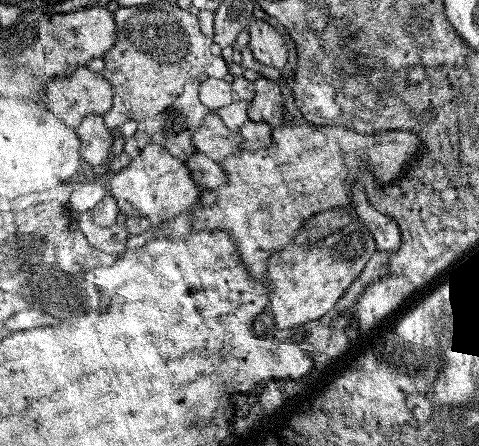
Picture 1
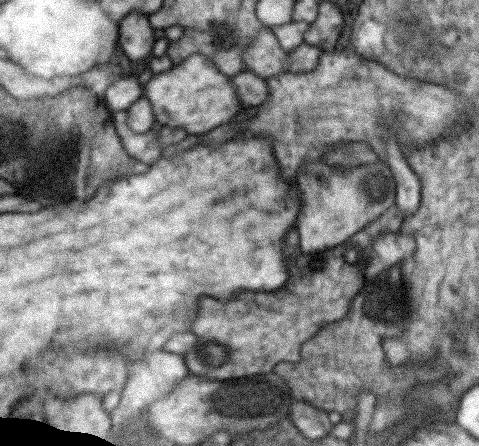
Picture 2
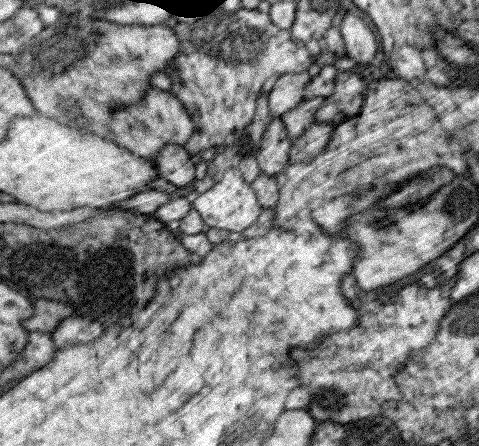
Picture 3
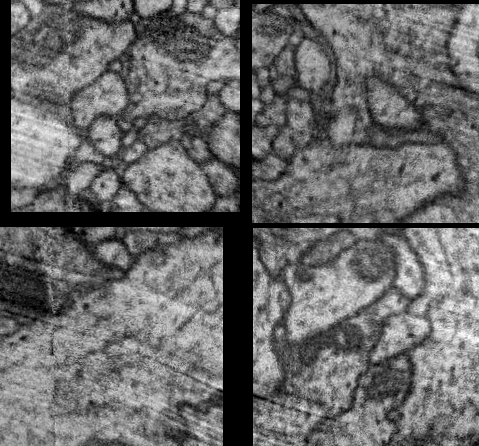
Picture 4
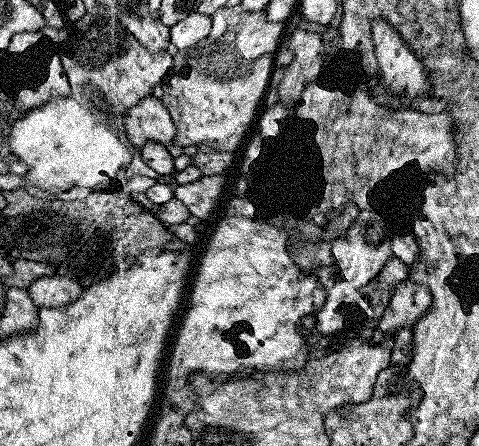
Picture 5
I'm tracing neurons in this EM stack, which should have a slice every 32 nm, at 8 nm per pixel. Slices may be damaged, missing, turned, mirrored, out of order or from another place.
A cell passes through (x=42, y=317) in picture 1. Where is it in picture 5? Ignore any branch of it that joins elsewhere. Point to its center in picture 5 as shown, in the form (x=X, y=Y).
(x=50, y=292)

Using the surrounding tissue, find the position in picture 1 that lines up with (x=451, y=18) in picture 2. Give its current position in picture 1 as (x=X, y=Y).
(x=418, y=56)

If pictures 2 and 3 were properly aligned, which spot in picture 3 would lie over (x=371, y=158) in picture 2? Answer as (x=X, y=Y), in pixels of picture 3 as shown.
(x=449, y=178)

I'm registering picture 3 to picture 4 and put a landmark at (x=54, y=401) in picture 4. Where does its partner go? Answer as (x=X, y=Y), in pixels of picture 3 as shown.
(x=143, y=434)

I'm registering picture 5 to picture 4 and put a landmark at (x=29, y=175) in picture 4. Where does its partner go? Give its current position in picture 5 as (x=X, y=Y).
(x=87, y=177)

